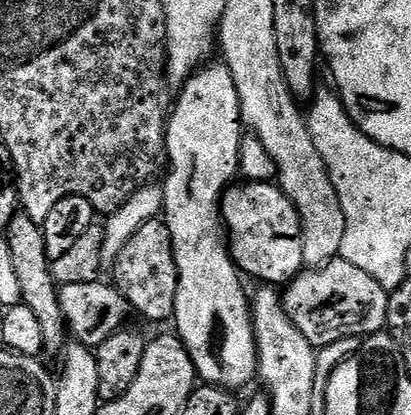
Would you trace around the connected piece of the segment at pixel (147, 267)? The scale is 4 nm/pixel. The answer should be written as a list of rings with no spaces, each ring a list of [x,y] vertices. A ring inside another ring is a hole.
[[[159,218],[148,219],[118,253],[110,271],[114,278],[116,290],[124,294],[129,308],[152,323],[164,323],[176,313],[178,297],[178,269],[174,261],[174,249],[170,241],[170,229]]]

